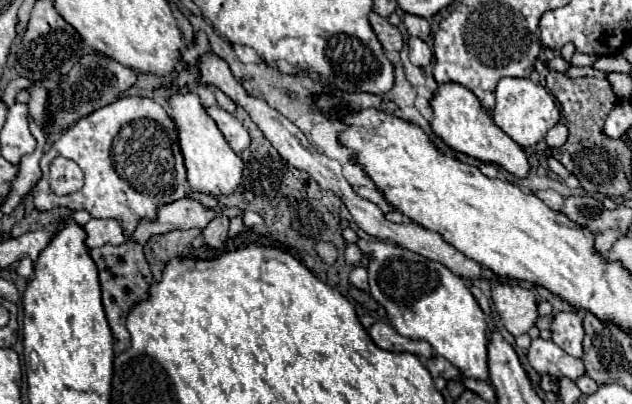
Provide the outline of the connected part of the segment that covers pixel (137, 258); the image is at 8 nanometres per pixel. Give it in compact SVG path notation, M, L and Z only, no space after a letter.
M126 241L118 247L114 245L102 245L96 249L90 249L90 255L94 259L94 263L98 265L98 273L100 273L100 285L102 285L102 305L114 335L114 353L122 353L128 345L130 345L130 337L126 331L126 315L130 311L130 307L134 305L136 299L146 297L148 287L154 283L150 267L146 263L142 245L134 243L134 241Z

